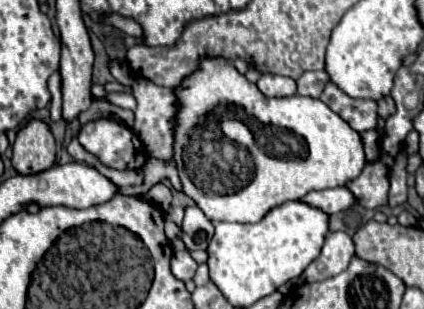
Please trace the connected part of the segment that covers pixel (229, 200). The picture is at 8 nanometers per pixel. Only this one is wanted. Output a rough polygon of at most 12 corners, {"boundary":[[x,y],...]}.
{"boundary":[[224,58],[174,86],[172,160],[212,222],[364,168],[322,100]]}

